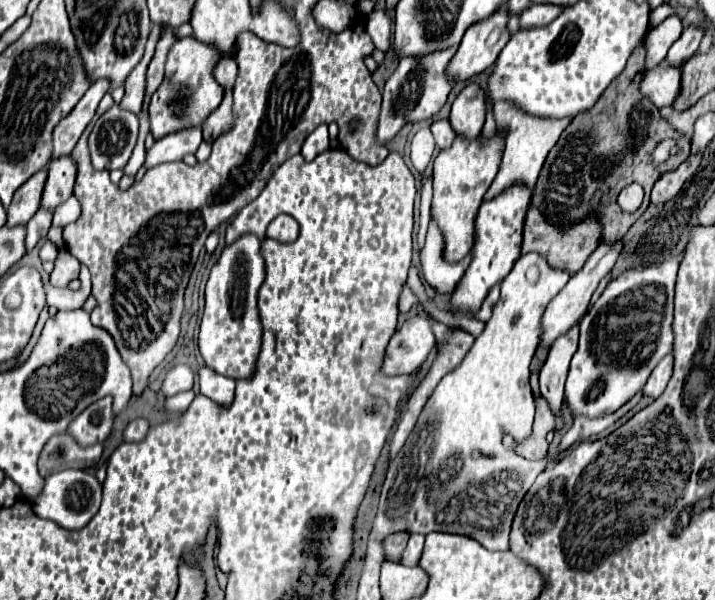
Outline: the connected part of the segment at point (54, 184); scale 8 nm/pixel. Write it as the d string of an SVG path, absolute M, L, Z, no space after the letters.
M70 156L50 162L48 180L40 198L40 208L54 212L62 202L66 202L72 196L74 178L76 178L76 164Z

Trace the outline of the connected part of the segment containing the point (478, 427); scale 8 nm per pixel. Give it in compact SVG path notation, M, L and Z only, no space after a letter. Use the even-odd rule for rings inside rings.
M524 254L518 258L518 262L514 264L514 268L510 270L510 274L502 280L500 288L502 288L502 294L500 294L500 300L498 304L494 306L494 312L492 312L492 318L486 322L486 328L484 332L476 338L474 346L470 348L470 352L466 354L464 362L452 370L450 374L446 374L436 390L432 392L432 396L428 398L412 434L408 436L404 448L398 452L398 456L392 460L390 468L388 468L388 474L386 474L386 480L382 484L382 496L380 496L380 504L378 504L378 514L376 514L376 520L374 520L374 526L372 526L372 532L370 534L392 534L392 532L400 532L400 530L406 530L406 532L418 532L418 534L428 534L428 532L452 532L452 534L464 534L464 536L470 536L474 540L478 540L480 544L484 544L488 550L508 550L508 534L510 534L510 524L512 524L512 518L514 518L514 512L518 508L518 502L524 498L524 494L528 492L528 488L532 486L532 482L536 480L536 476L546 468L546 462L534 462L534 460L526 460L522 458L520 454L516 454L512 448L506 448L502 444L502 438L504 434L510 434L518 444L524 442L530 434L532 434L532 422L534 422L534 398L532 398L532 390L530 390L530 384L528 384L528 378L530 378L530 362L532 362L532 356L536 352L536 346L538 346L538 336L540 336L540 316L546 308L546 304L566 286L570 274L564 272L564 270L554 270L546 264L546 260L538 254ZM472 484L472 514L466 514L466 510L470 508L470 496L468 496L468 488Z

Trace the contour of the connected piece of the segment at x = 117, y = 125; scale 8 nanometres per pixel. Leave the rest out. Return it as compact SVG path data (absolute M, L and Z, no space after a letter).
M112 106L96 120L88 136L92 166L96 170L124 168L132 154L136 138L138 116L122 110L120 106Z

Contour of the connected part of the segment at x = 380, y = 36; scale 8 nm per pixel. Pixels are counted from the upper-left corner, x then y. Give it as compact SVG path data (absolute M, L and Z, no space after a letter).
M374 10L368 16L368 24L366 30L370 34L370 38L374 40L376 48L380 48L382 52L390 50L390 16L384 10Z

